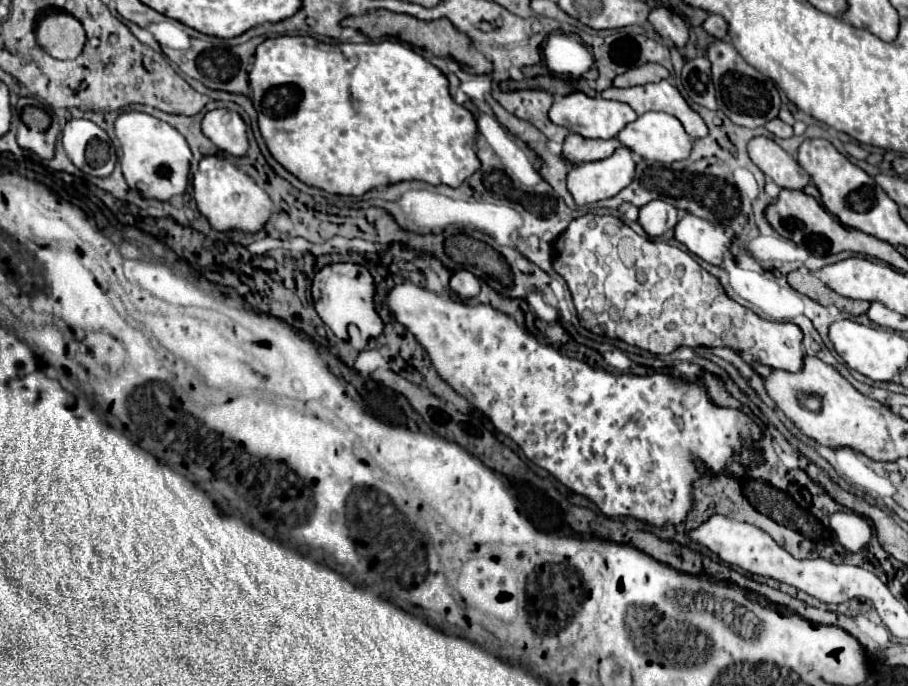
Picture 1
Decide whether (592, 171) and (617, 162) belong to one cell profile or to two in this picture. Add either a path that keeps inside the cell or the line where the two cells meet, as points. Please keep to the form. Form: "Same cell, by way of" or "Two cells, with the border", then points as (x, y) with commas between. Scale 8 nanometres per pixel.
Same cell, by way of (604, 169)

